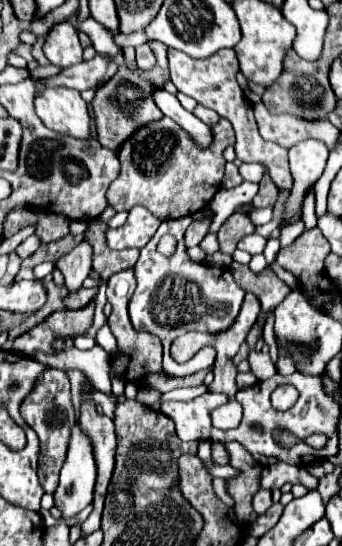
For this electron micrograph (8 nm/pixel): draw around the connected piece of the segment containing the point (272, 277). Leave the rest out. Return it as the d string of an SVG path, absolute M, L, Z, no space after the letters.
M232 262L230 270L232 270L232 276L238 282L238 286L242 286L246 292L252 292L254 296L258 296L264 312L274 310L292 290L270 268L262 270L262 274L254 274L246 264Z

